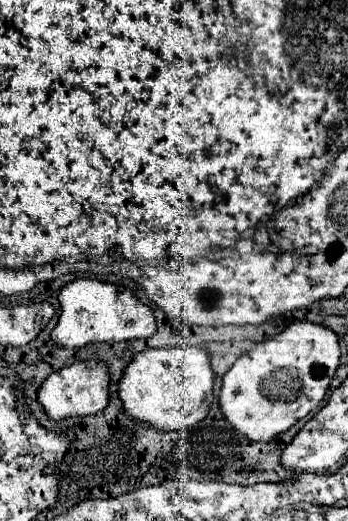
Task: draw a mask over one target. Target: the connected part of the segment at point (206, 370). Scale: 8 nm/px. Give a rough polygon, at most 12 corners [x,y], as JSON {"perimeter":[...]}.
{"perimeter":[[203,347],[141,351],[117,387],[157,431],[197,425],[213,403]]}

